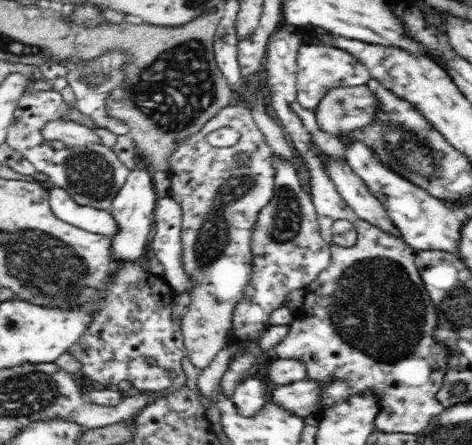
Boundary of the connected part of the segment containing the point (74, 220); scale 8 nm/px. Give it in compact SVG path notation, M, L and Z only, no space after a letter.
M62 187L50 189L49 202L53 214L61 221L91 233L112 238L118 230L113 215L107 211L78 205Z

